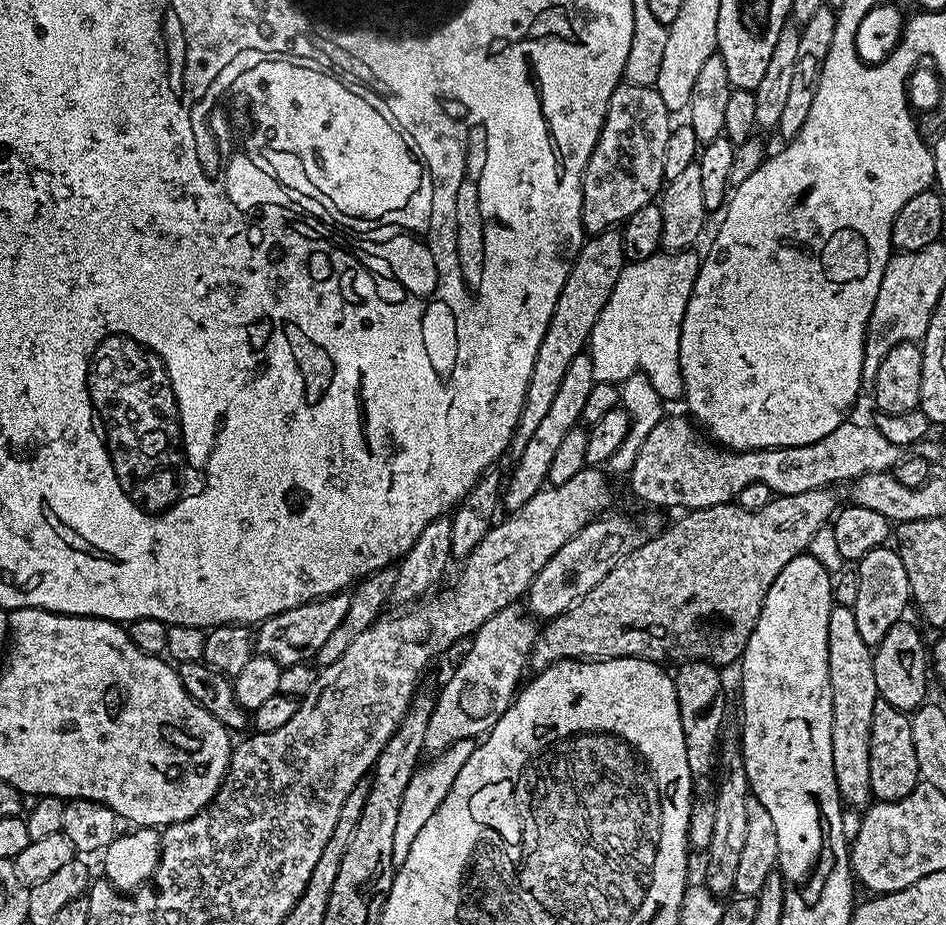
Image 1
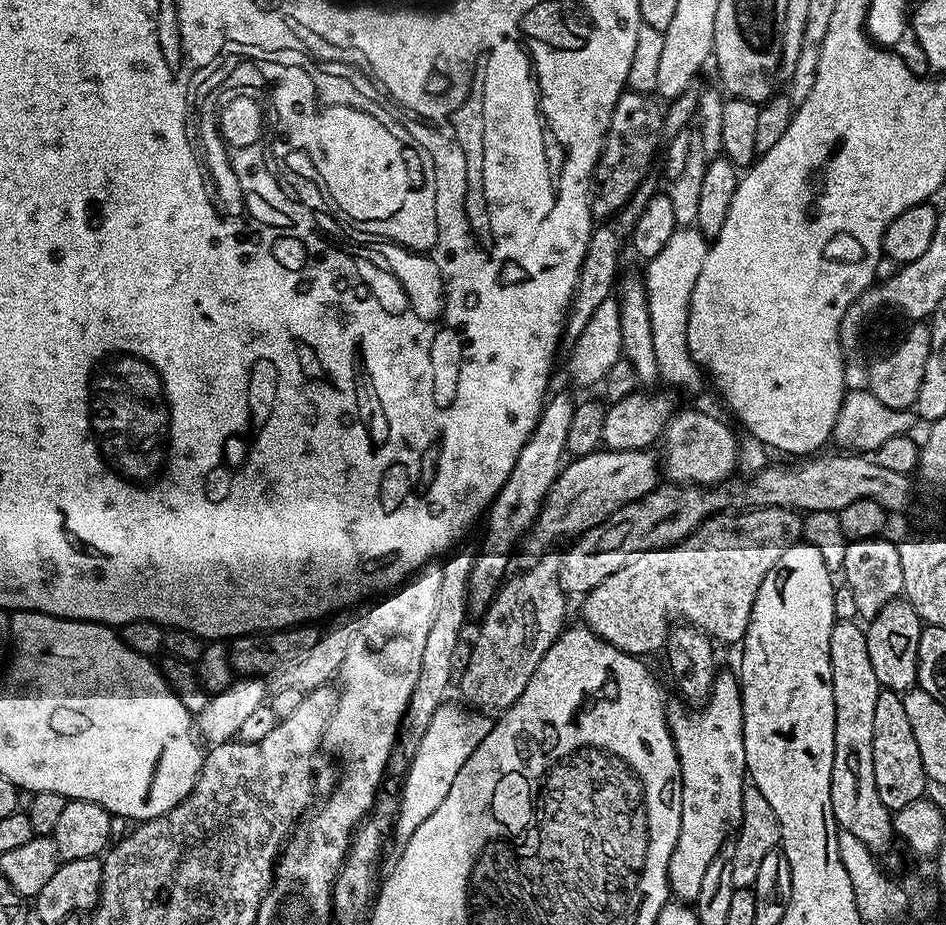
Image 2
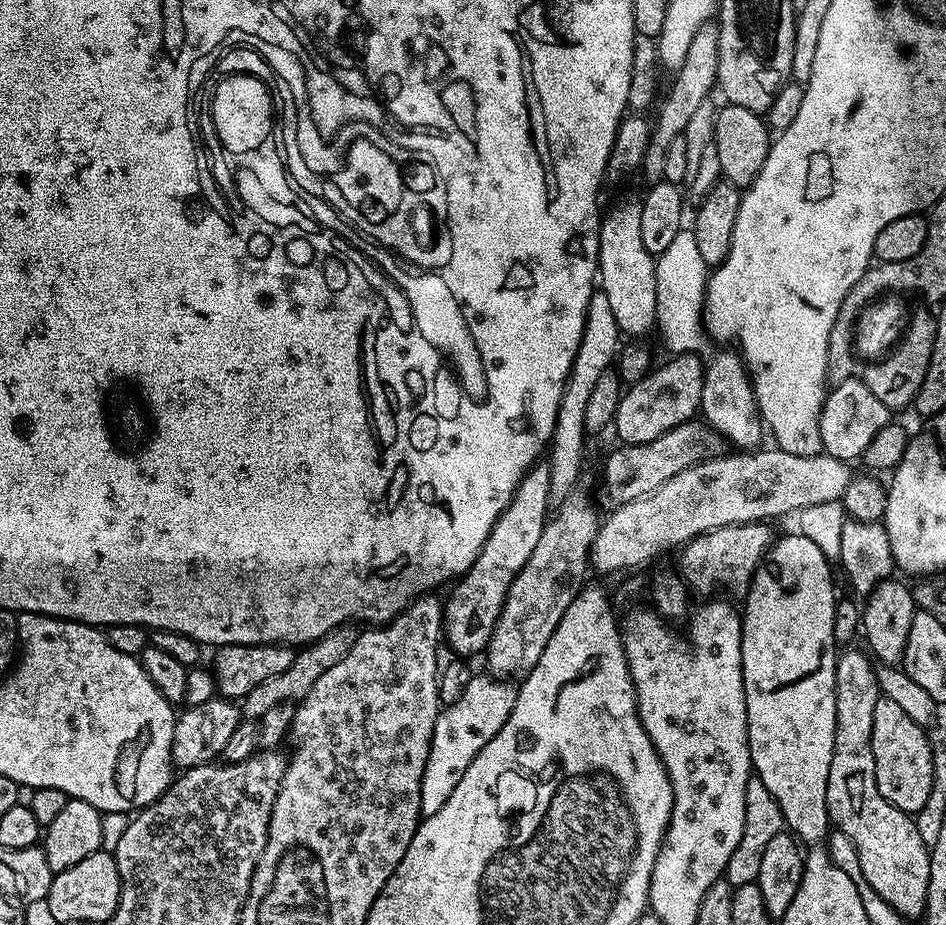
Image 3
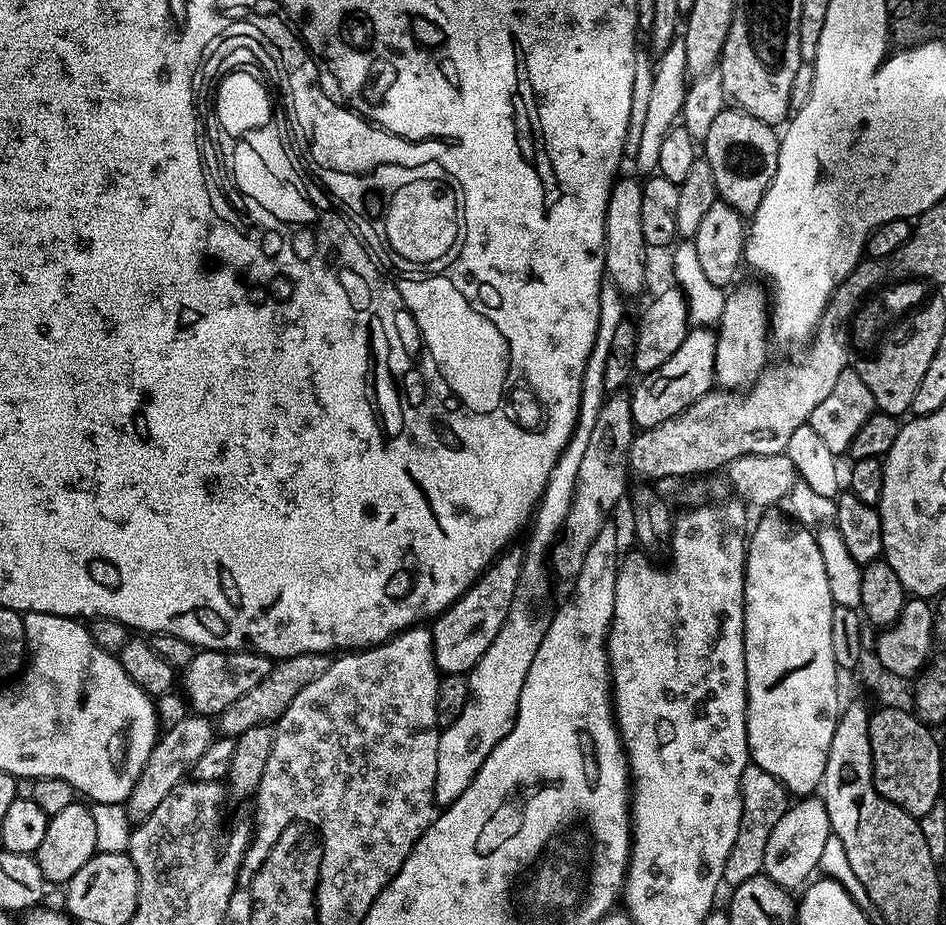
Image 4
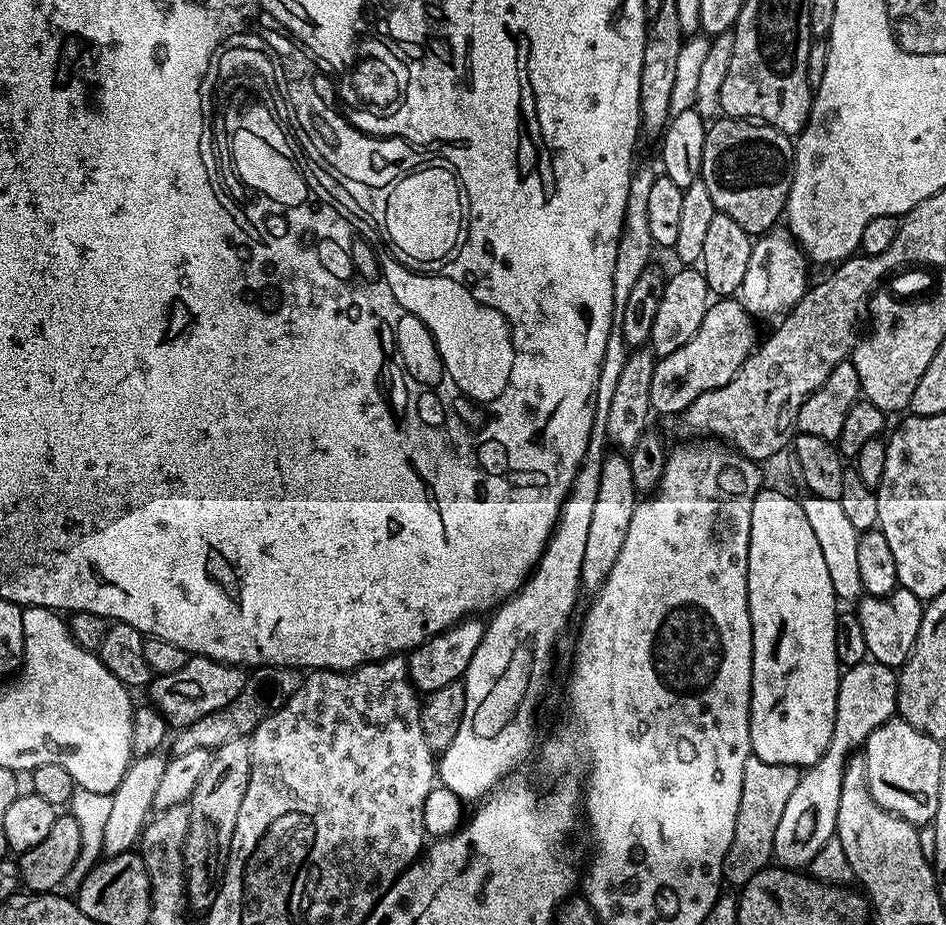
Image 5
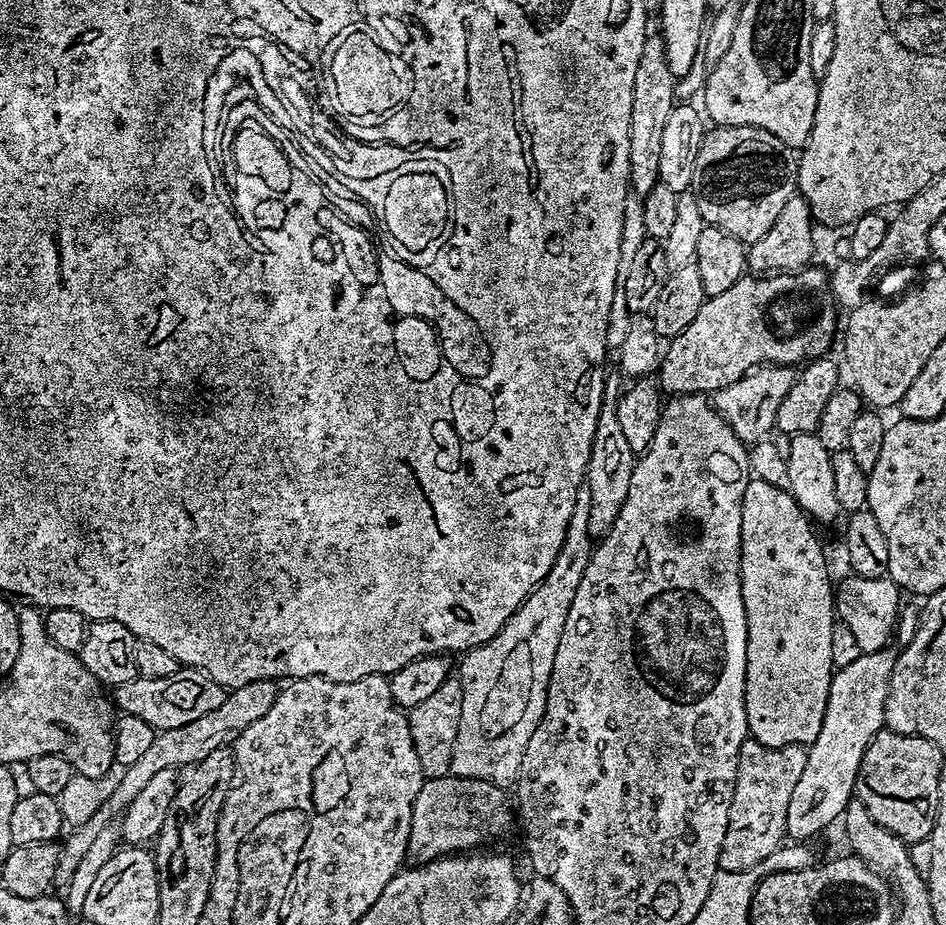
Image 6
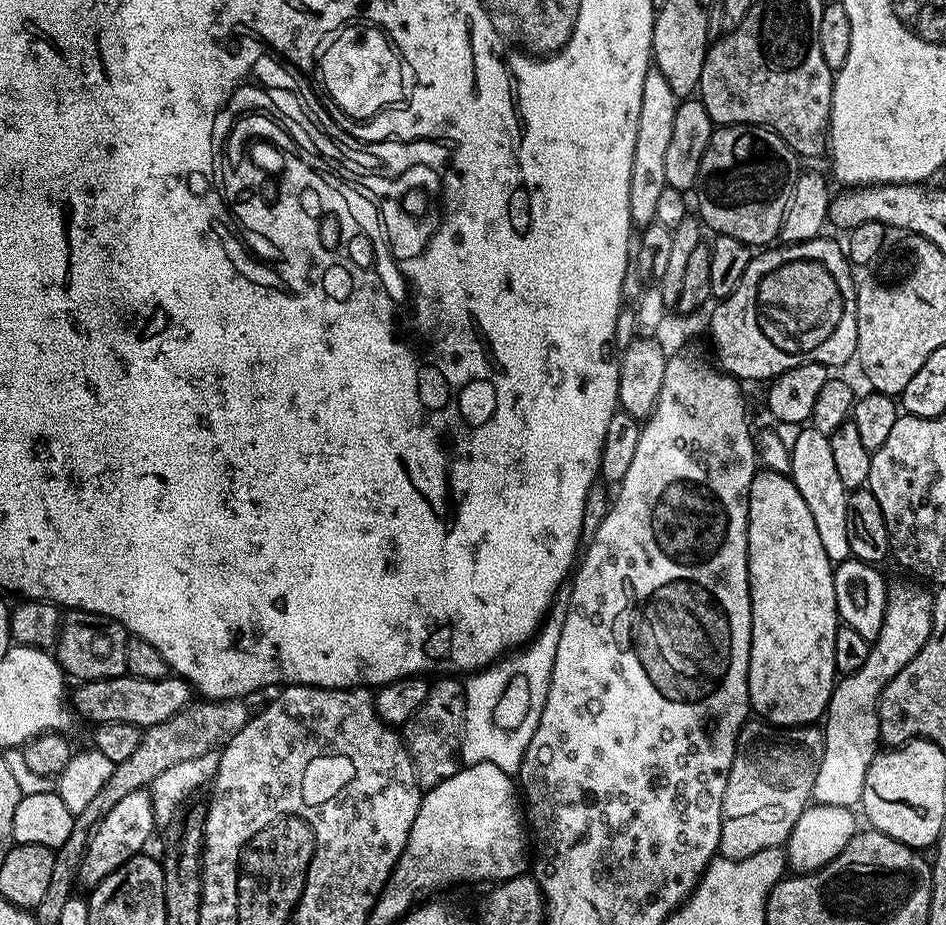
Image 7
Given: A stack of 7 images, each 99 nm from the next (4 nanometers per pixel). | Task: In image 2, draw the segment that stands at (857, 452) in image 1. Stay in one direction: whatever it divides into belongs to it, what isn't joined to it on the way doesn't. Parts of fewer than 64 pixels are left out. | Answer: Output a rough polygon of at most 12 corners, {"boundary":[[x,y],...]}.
{"boundary":[[696,408],[664,427],[662,472],[676,486],[720,486],[740,446]]}

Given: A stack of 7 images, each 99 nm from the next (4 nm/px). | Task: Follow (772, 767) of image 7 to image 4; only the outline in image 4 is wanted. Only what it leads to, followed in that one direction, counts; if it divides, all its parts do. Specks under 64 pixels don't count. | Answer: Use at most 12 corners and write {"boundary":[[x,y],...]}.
{"boundary":[[751,762],[742,770],[742,818],[723,883],[763,873],[766,842],[790,794]]}

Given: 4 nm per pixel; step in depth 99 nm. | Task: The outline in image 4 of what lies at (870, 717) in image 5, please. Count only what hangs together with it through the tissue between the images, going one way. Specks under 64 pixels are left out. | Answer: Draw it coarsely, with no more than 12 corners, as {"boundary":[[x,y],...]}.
{"boundary":[[797,799],[766,842],[763,875],[803,889],[831,835],[823,800]]}

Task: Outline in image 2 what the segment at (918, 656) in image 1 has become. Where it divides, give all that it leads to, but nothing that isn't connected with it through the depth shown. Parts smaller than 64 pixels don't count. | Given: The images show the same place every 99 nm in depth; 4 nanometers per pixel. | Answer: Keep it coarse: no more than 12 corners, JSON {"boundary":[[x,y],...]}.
{"boundary":[[903,598],[867,621],[881,689],[917,687],[921,627]]}

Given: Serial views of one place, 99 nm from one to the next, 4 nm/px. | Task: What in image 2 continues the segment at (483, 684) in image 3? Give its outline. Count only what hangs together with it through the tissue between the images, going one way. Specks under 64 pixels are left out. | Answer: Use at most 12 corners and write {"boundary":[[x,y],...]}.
{"boundary":[[441,704],[402,777],[394,844],[442,806],[490,734],[483,711]]}

